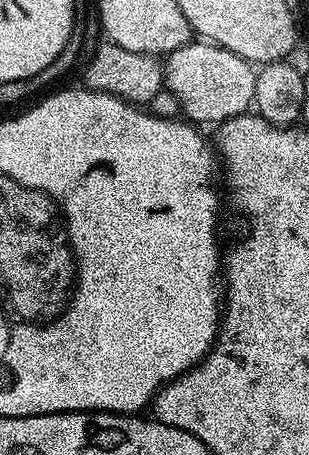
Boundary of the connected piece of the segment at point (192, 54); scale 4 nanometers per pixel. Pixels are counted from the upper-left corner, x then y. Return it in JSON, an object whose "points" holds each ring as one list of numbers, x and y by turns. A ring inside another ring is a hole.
{"points":[[192,41,173,49,162,60,163,86,177,97,179,110,196,125,218,125,252,110,257,99,257,71,247,60,224,47,206,41]]}

